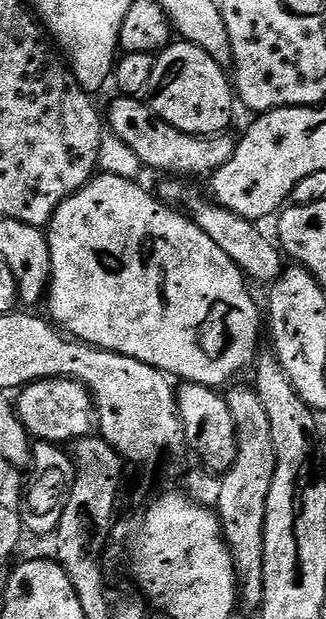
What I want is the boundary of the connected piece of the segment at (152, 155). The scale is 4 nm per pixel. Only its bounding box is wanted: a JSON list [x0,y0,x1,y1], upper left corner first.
[105,95,236,179]

